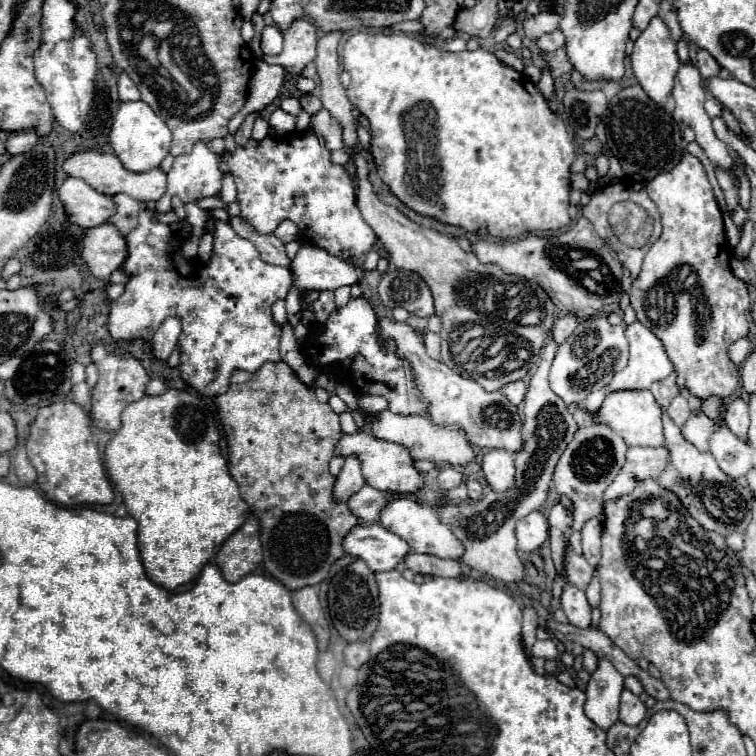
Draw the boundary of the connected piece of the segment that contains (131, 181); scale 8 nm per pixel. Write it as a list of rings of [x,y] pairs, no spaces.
[[[86,150],[86,152],[76,152],[72,154],[70,158],[64,160],[62,164],[62,170],[68,174],[68,176],[74,176],[74,178],[82,178],[86,184],[90,184],[94,190],[102,192],[102,194],[128,194],[136,200],[142,200],[142,202],[148,202],[148,200],[158,200],[164,190],[166,190],[166,174],[160,170],[160,168],[154,168],[150,172],[142,172],[142,174],[136,174],[136,172],[128,172],[120,166],[120,160],[114,156],[114,154],[102,154],[102,152],[92,152],[92,150]]]

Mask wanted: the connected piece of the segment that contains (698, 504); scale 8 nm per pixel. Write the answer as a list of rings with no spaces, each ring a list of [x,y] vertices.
[[[668,414],[664,420],[664,438],[670,450],[670,466],[660,474],[658,482],[672,490],[682,504],[688,508],[692,518],[696,518],[706,530],[718,532],[720,536],[728,536],[732,532],[746,532],[752,520],[752,492],[750,488],[736,486],[732,478],[728,478],[716,464],[710,452],[698,452],[690,442],[686,442],[680,434],[680,426],[676,426]]]

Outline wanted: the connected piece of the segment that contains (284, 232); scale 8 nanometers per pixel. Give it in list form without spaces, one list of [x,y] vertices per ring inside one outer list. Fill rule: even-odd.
[[[284,220],[278,224],[278,228],[274,230],[274,234],[282,240],[282,242],[290,242],[290,240],[296,240],[298,238],[298,226],[290,220]]]

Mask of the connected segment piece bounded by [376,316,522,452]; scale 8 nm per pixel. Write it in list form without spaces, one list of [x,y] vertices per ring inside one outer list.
[[[378,318],[376,334],[380,338],[380,344],[394,340],[396,342],[396,356],[410,362],[412,370],[412,382],[418,392],[418,398],[428,404],[426,414],[440,424],[458,424],[468,432],[468,440],[474,446],[480,448],[504,448],[504,450],[520,450],[522,438],[520,428],[522,420],[518,416],[518,410],[508,402],[508,398],[502,394],[502,390],[486,392],[476,380],[462,378],[454,370],[450,370],[444,362],[432,360],[426,354],[424,338],[406,322],[396,322],[394,318]]]

